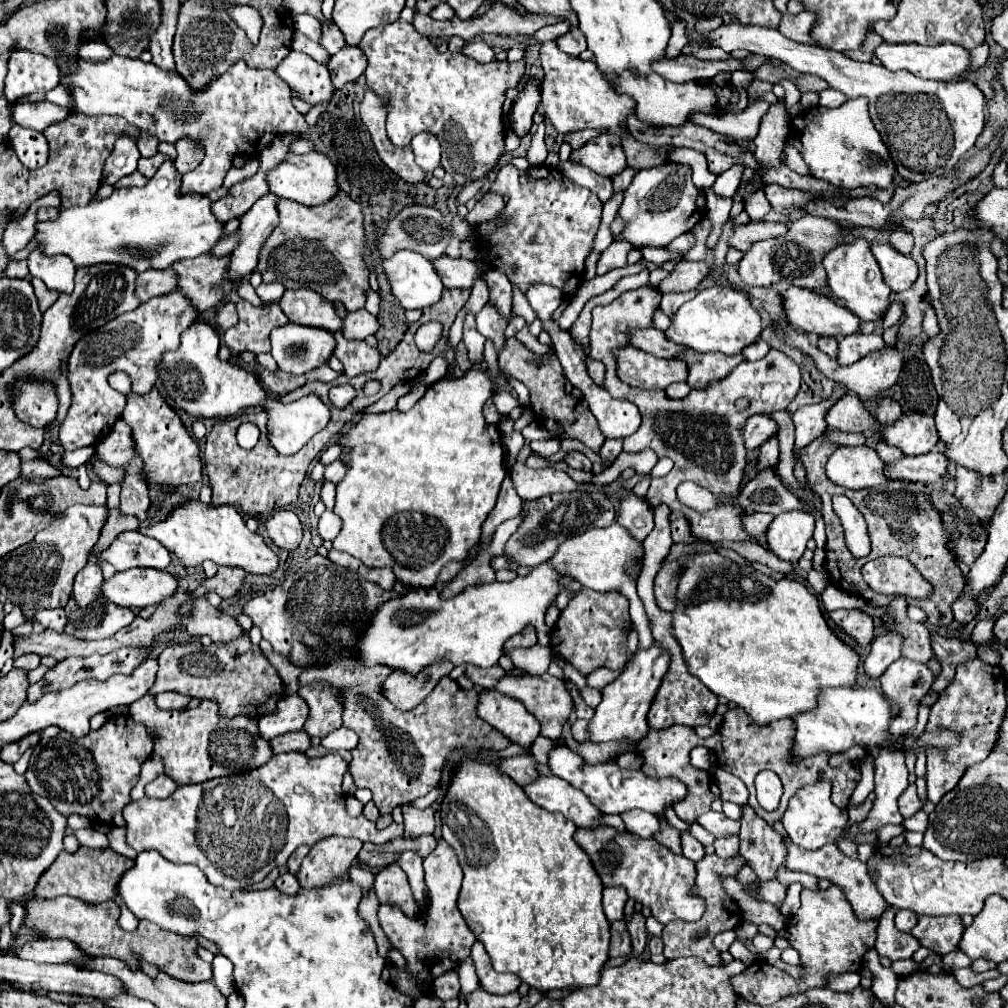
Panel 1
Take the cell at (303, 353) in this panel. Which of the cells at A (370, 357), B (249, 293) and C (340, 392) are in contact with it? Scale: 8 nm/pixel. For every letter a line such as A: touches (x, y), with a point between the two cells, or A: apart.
A: touches (335, 343)
B: apart
C: apart

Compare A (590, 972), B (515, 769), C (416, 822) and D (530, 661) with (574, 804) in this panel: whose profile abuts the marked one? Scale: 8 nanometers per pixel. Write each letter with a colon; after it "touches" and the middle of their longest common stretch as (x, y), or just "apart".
A: touches (548, 810)
B: touches (532, 781)
C: apart
D: apart

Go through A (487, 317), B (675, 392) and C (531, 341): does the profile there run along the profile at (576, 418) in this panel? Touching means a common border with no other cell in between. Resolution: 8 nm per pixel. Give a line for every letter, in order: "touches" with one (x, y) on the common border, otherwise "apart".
A: touches (503, 346)
B: apart
C: touches (527, 346)

